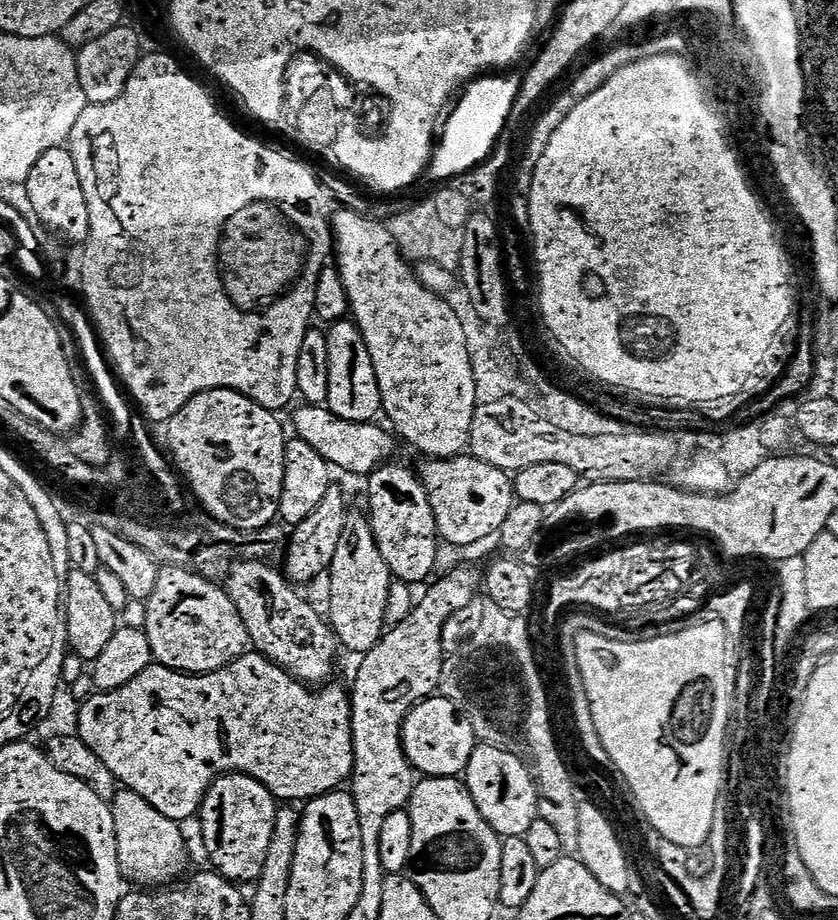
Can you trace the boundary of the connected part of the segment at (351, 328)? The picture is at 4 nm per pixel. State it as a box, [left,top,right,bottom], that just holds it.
[327,319,384,424]

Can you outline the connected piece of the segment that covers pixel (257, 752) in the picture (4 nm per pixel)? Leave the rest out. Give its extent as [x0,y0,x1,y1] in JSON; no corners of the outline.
[78,654,354,822]

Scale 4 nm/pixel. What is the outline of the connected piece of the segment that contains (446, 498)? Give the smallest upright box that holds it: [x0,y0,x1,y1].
[422,454,514,548]

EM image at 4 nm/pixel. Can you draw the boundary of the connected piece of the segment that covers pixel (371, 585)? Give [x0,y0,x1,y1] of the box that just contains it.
[328,509,394,654]

